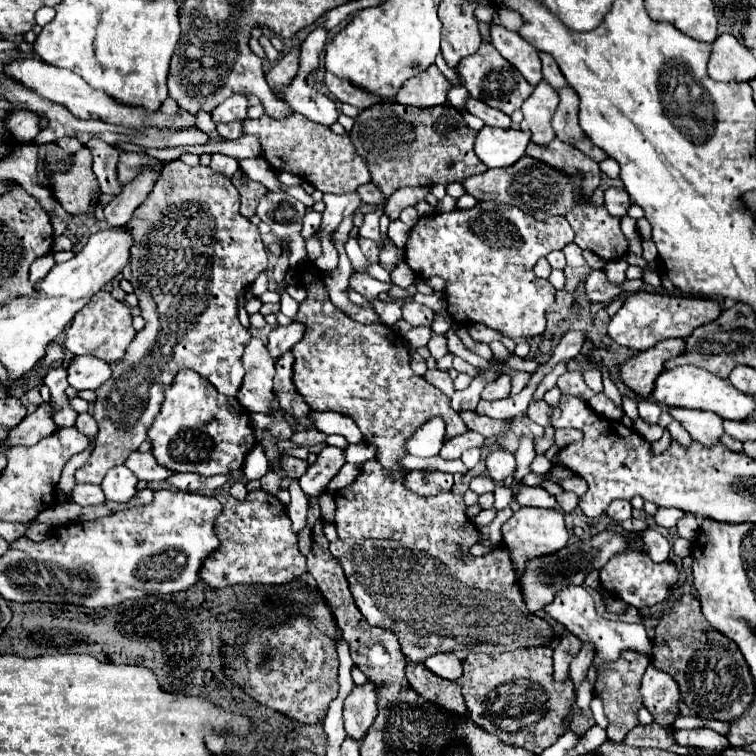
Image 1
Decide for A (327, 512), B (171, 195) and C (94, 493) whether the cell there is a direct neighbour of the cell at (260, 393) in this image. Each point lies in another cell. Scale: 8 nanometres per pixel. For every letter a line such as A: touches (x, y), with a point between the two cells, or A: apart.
A: apart
B: touches (242, 366)
C: apart

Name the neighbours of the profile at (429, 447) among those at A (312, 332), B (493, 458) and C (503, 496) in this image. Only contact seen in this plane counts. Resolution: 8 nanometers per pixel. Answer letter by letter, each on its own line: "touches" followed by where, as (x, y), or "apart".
A: touches (423, 423)
B: apart
C: apart

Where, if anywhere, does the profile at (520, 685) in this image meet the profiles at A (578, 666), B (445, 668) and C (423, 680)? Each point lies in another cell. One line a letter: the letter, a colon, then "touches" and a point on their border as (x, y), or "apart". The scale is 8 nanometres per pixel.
A: touches (572, 682)
B: touches (461, 672)
C: touches (462, 696)

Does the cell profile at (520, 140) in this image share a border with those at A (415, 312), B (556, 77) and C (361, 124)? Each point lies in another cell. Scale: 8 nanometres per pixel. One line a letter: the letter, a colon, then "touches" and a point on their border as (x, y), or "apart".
A: apart
B: apart
C: touches (477, 155)

